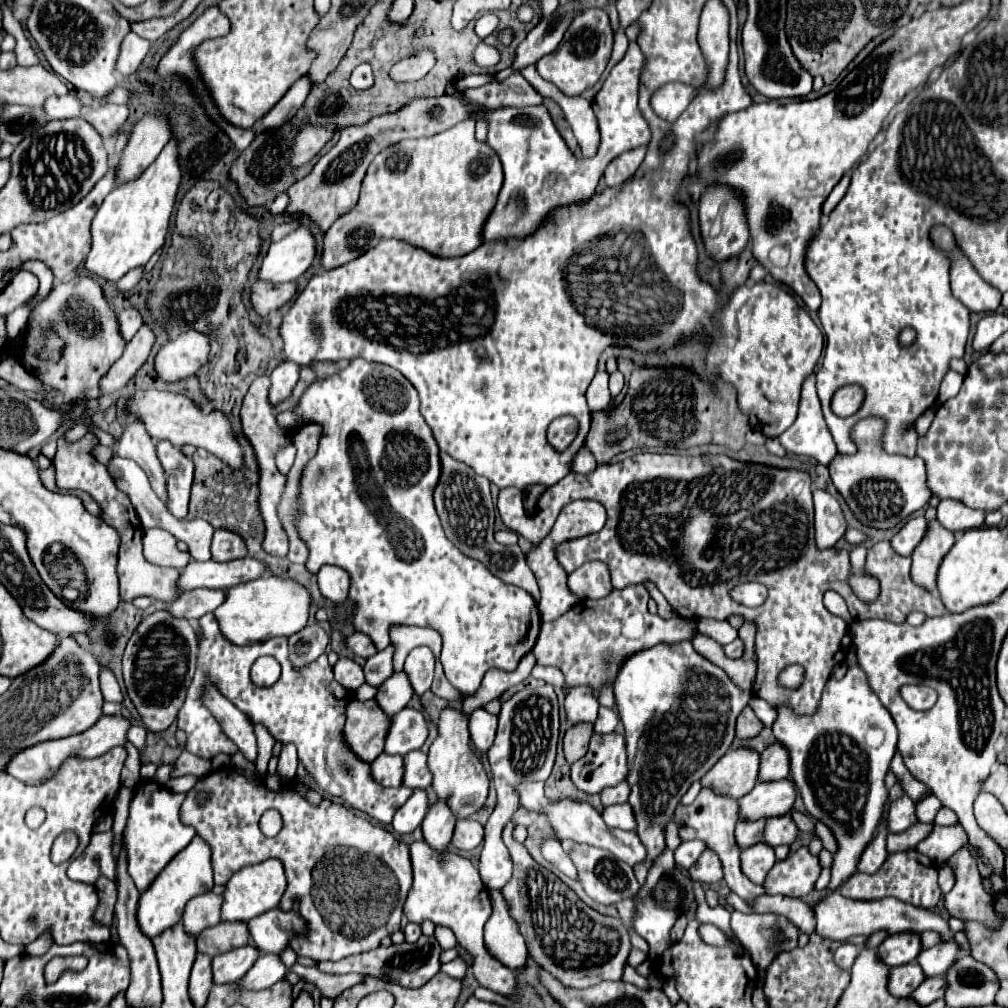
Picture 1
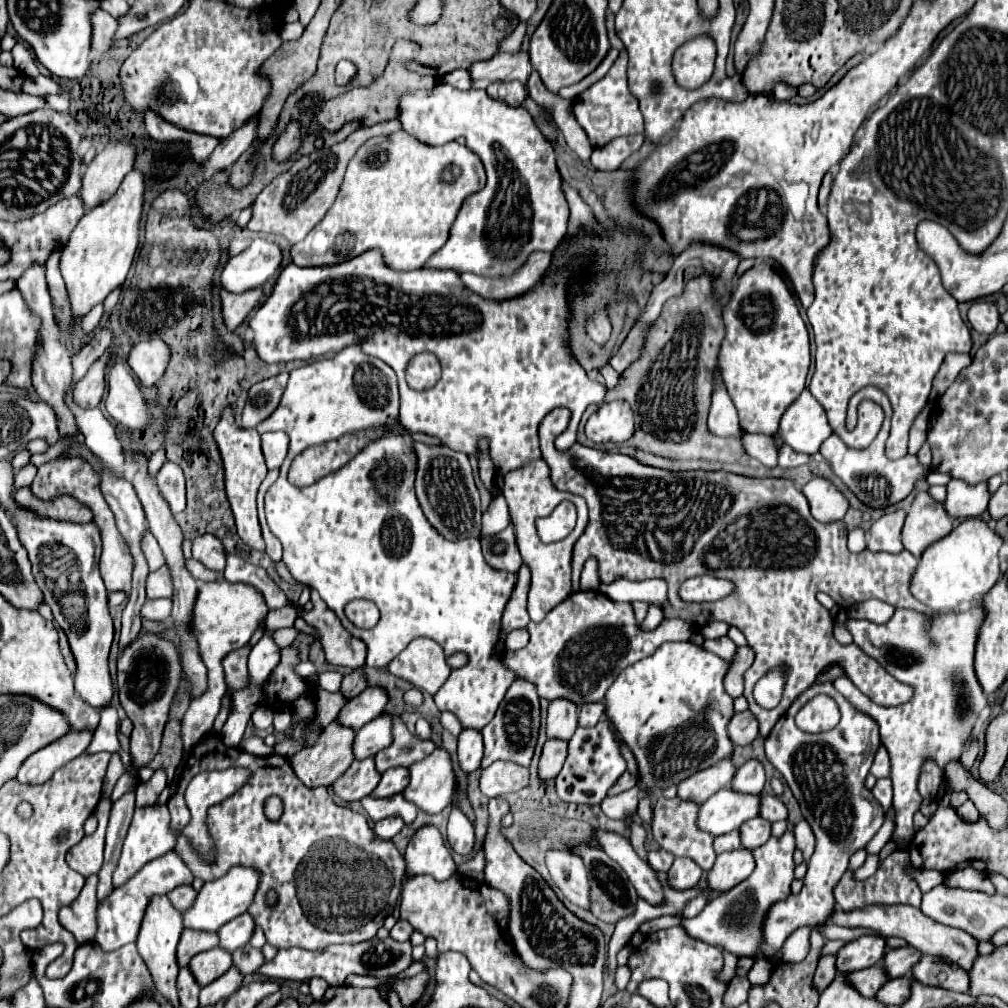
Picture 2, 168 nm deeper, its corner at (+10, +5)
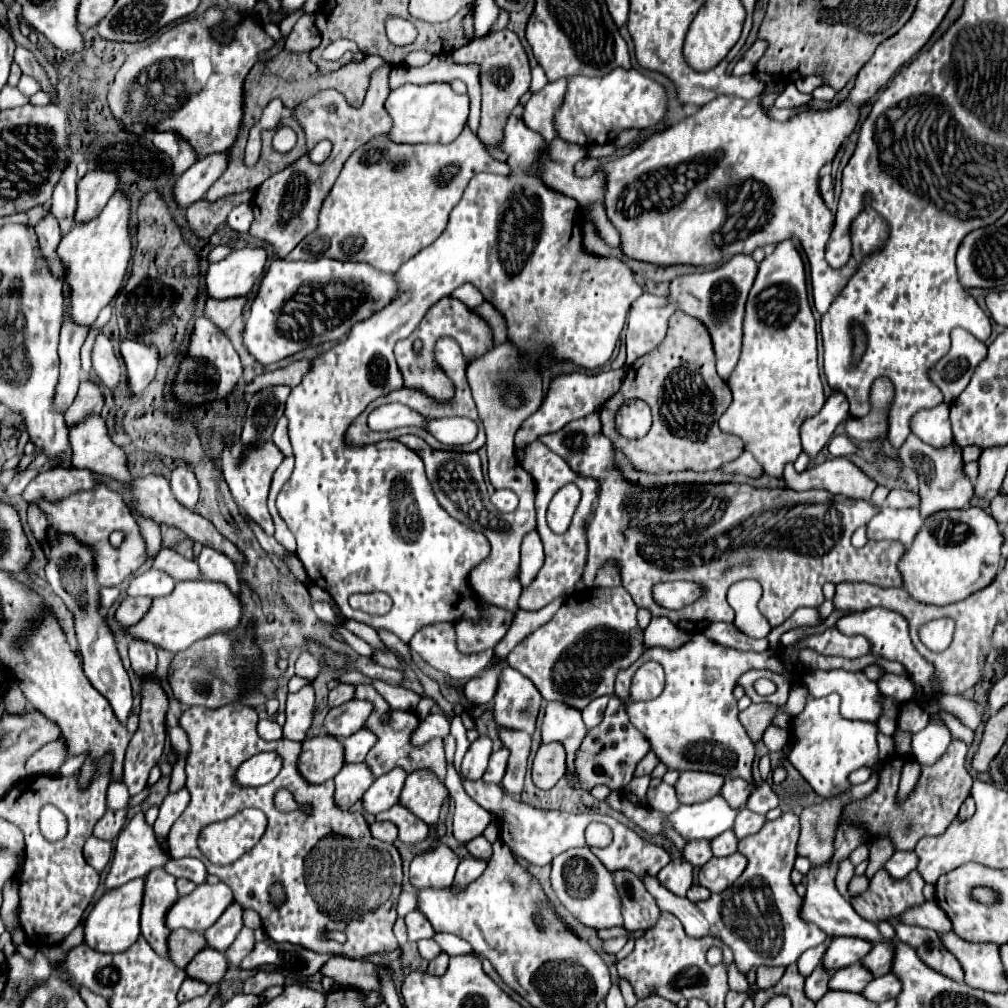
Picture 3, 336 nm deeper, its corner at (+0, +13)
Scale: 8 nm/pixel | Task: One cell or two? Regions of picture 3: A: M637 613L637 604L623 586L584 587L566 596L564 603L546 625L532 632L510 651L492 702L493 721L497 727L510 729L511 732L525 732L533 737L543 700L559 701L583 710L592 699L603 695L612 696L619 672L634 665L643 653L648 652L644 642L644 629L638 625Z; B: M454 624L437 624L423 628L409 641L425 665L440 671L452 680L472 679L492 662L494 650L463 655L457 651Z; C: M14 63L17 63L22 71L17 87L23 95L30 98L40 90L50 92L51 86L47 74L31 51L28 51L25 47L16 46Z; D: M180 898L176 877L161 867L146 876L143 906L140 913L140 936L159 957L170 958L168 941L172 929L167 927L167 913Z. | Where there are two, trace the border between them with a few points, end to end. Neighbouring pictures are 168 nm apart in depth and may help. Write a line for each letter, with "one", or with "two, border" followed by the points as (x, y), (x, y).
A: two, border (506, 665), (529, 679), (543, 699)
B: one
C: two, border (22, 74), (34, 76), (42, 89)
D: one

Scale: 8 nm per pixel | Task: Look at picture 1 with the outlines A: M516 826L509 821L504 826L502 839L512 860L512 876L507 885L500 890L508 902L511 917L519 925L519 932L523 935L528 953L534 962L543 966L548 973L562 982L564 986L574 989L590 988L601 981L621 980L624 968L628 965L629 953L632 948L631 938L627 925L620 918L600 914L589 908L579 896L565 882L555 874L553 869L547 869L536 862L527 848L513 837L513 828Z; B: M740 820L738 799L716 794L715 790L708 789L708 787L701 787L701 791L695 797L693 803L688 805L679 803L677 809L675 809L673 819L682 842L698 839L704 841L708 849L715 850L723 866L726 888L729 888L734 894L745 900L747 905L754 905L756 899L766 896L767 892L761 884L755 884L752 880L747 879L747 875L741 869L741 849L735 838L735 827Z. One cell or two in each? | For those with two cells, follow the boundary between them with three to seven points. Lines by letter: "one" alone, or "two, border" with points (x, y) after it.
A: one
B: one

